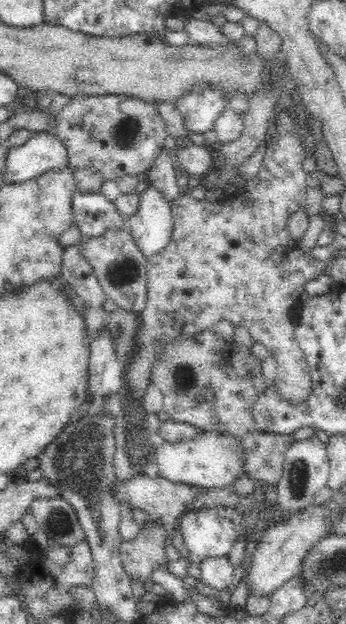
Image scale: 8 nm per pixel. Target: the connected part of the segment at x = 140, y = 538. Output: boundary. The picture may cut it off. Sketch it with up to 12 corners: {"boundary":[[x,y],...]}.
{"boundary":[[164,526],[141,529],[120,546],[131,580],[143,583],[166,562]]}

